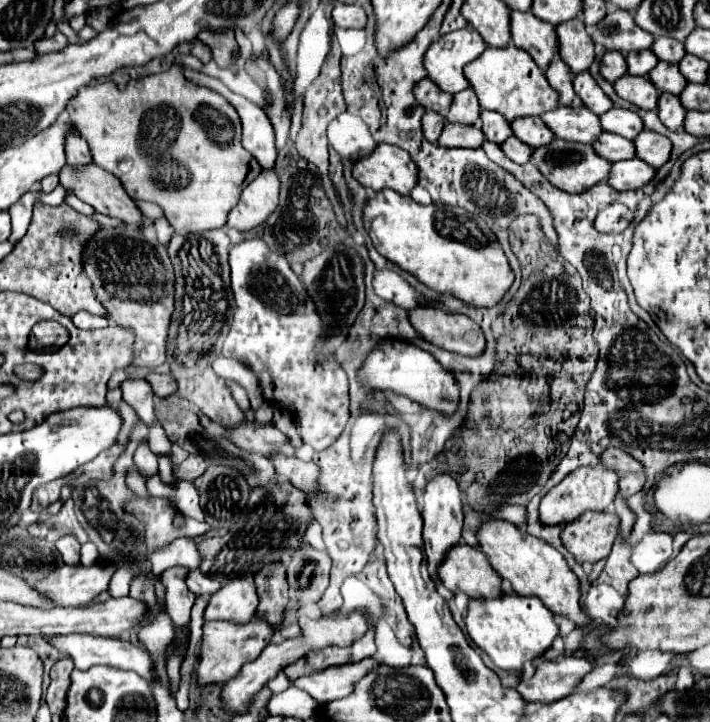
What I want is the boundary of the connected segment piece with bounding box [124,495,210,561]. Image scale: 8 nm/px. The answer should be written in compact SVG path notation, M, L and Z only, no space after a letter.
M134 495L124 505L124 509L144 525L146 545L148 545L148 553L144 555L144 561L148 561L156 549L166 547L178 537L200 537L210 529L208 523L190 519L186 515L184 515L184 525L176 527L174 519L180 511L168 499L160 499L160 497L136 497Z

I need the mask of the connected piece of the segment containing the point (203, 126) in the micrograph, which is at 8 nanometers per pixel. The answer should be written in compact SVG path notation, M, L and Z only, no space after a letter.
M174 63L168 71L164 73L156 73L156 75L150 75L150 77L142 77L138 81L128 81L126 87L116 87L112 81L106 81L106 83L98 83L98 85L88 85L84 89L80 89L80 93L68 103L68 115L70 115L70 121L76 121L76 127L80 131L80 137L88 143L90 151L92 151L92 159L98 167L102 167L104 171L116 175L124 189L128 191L128 195L132 199L138 199L138 201L150 201L150 203L156 203L162 207L166 219L170 221L170 225L176 229L176 233L204 233L204 231L210 231L210 229L220 229L224 227L224 221L230 213L232 207L236 207L238 199L240 199L240 193L246 185L246 177L250 173L250 165L254 163L254 157L240 145L240 133L242 133L242 125L240 125L240 117L236 113L236 109L232 109L232 105L216 91L208 89L208 87L200 87L196 83L190 83L186 81L184 77L184 65L182 63Z

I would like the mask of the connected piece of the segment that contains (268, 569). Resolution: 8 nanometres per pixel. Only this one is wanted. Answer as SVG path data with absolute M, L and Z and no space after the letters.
M284 563L264 565L254 575L254 583L258 587L258 615L268 617L276 629L284 619L284 607L288 605L288 581Z

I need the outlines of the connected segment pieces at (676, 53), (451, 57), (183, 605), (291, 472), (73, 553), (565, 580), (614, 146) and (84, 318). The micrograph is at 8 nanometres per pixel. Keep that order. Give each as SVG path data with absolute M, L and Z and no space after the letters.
M656 37L650 49L660 61L666 61L666 63L678 63L686 55L684 43L672 41L670 37Z
M460 29L442 35L428 47L424 55L424 69L444 93L454 95L468 87L462 69L468 61L480 57L484 45L486 43L482 41L480 33L474 33L474 29Z
M172 567L160 575L160 581L166 587L166 611L174 626L184 626L190 622L192 605L196 599L196 595L184 583L186 573L186 567Z
M274 455L276 471L292 485L296 487L316 487L318 477L318 465L308 461L302 463L296 455Z
M64 535L56 541L56 549L62 553L66 565L80 563L80 543L74 535Z
M486 519L480 523L476 531L476 539L480 543L482 553L488 557L494 571L512 587L514 593L520 595L536 595L540 601L552 611L572 619L578 627L588 625L588 617L580 609L580 583L578 577L570 571L564 557L546 541L528 535L524 529L502 521L502 519Z
M600 133L598 139L592 141L590 145L606 161L622 161L636 157L636 151L632 149L632 141L624 141L624 137L614 133Z
M78 311L74 317L72 317L74 325L76 327L82 327L82 329L96 329L96 327L106 327L110 325L110 321L104 317L104 315L92 315L88 311Z

